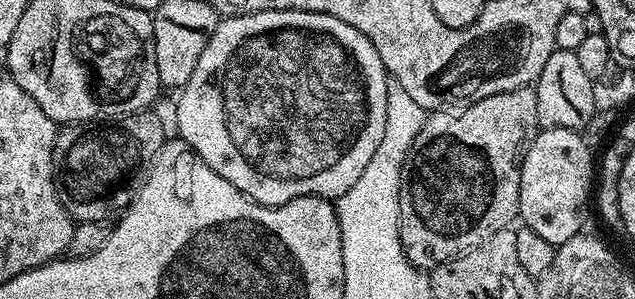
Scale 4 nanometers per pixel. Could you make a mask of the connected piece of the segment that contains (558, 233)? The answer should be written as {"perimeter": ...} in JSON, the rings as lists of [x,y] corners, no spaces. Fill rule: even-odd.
{"perimeter":[[[541,129],[525,153],[525,162],[521,164],[520,220],[524,228],[535,231],[535,235],[547,239],[547,243],[555,247],[582,232],[585,204],[590,204],[591,190],[595,185],[595,155],[593,159],[588,143],[580,136],[582,134],[576,129]]]}

